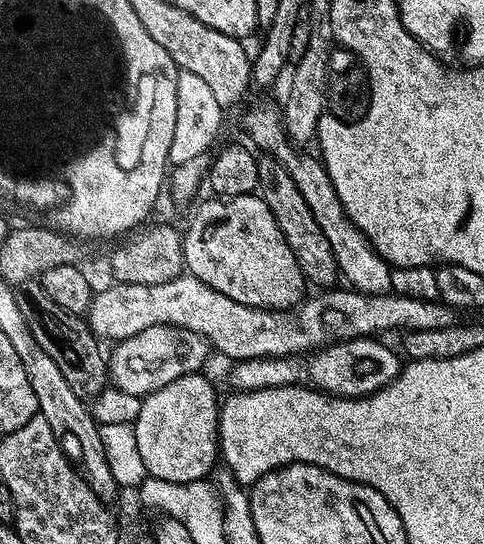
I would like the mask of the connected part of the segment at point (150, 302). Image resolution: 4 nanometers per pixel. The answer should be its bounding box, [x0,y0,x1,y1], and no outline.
[87,272,459,362]

